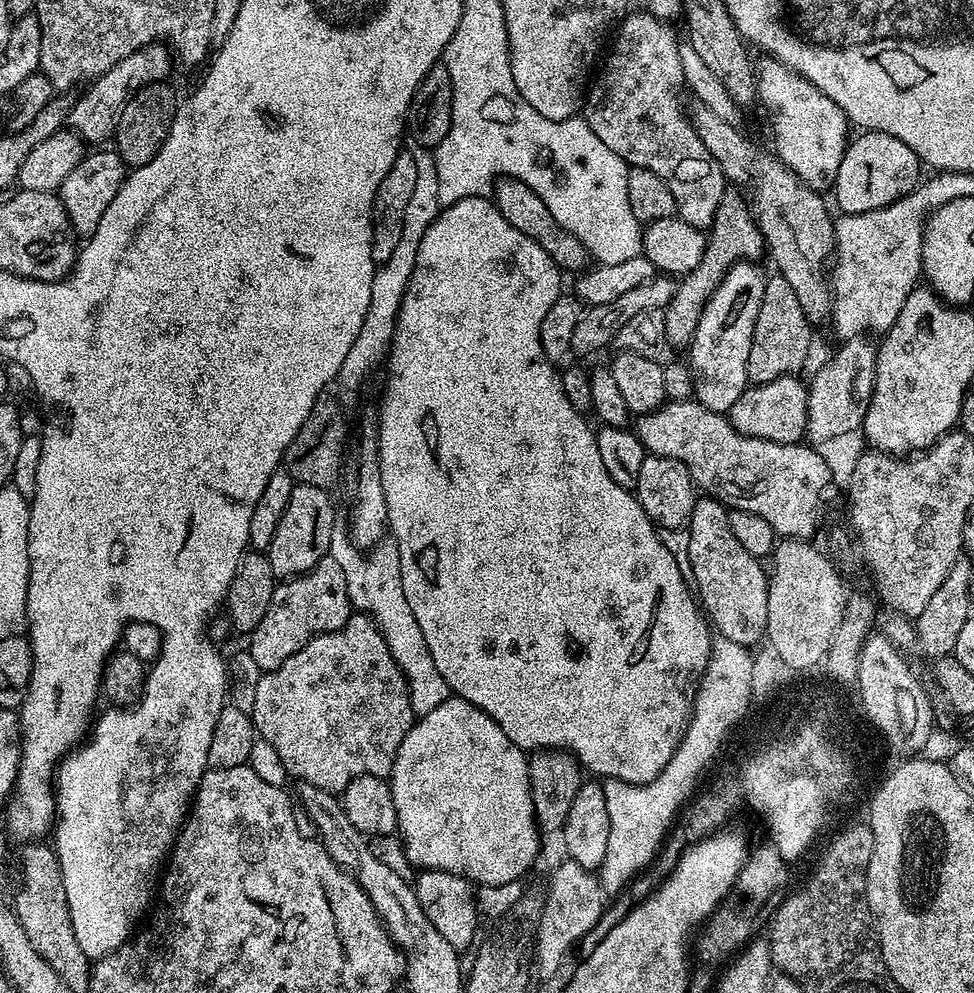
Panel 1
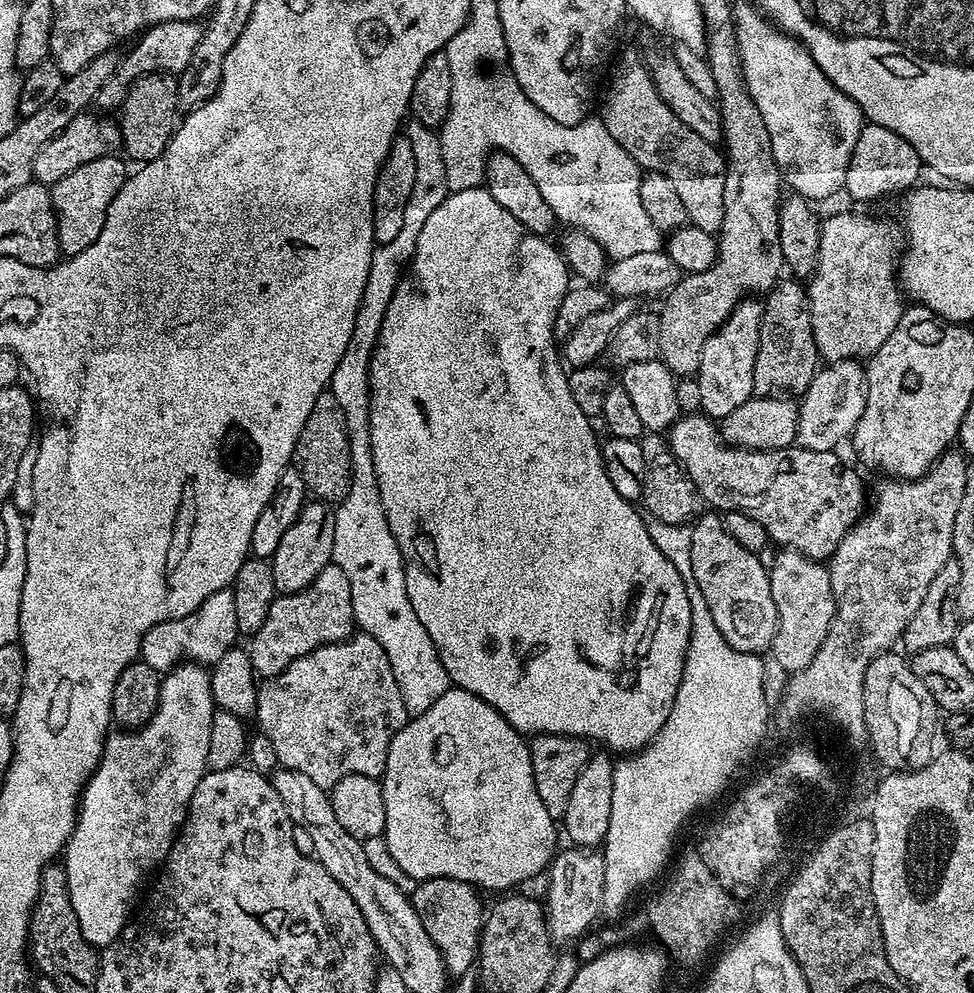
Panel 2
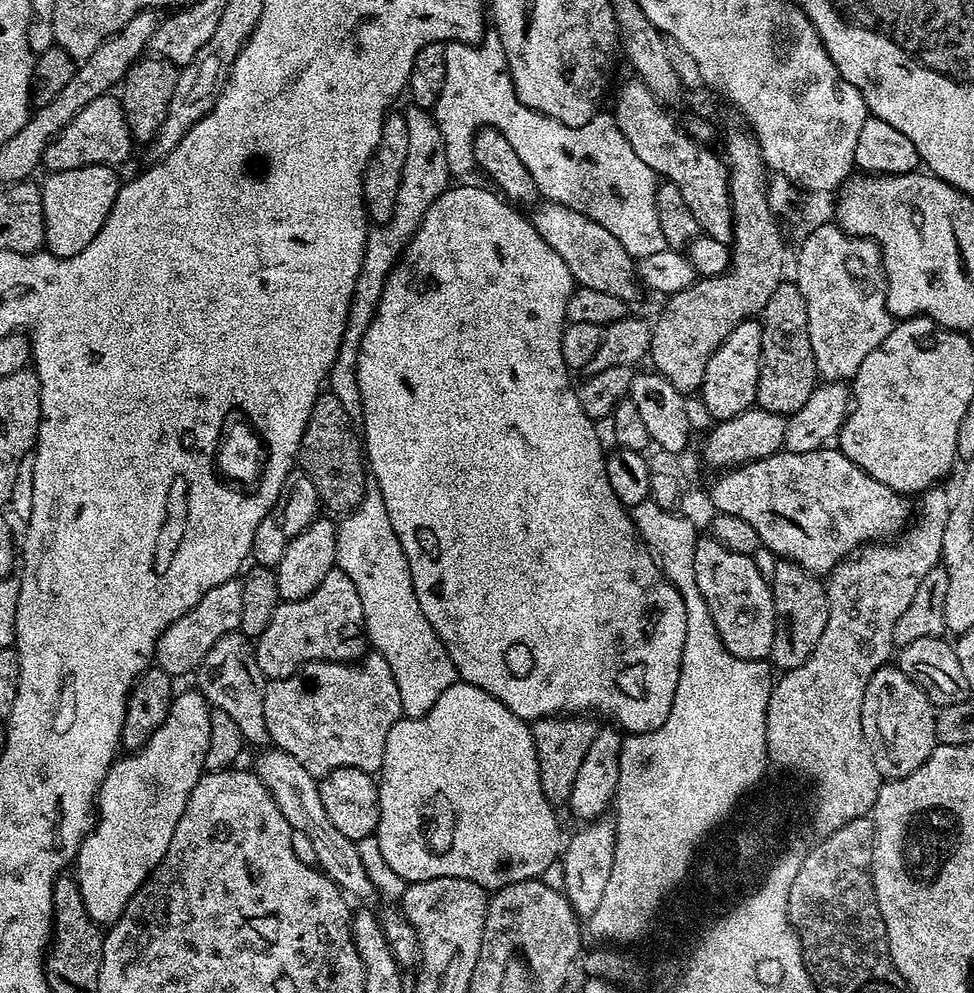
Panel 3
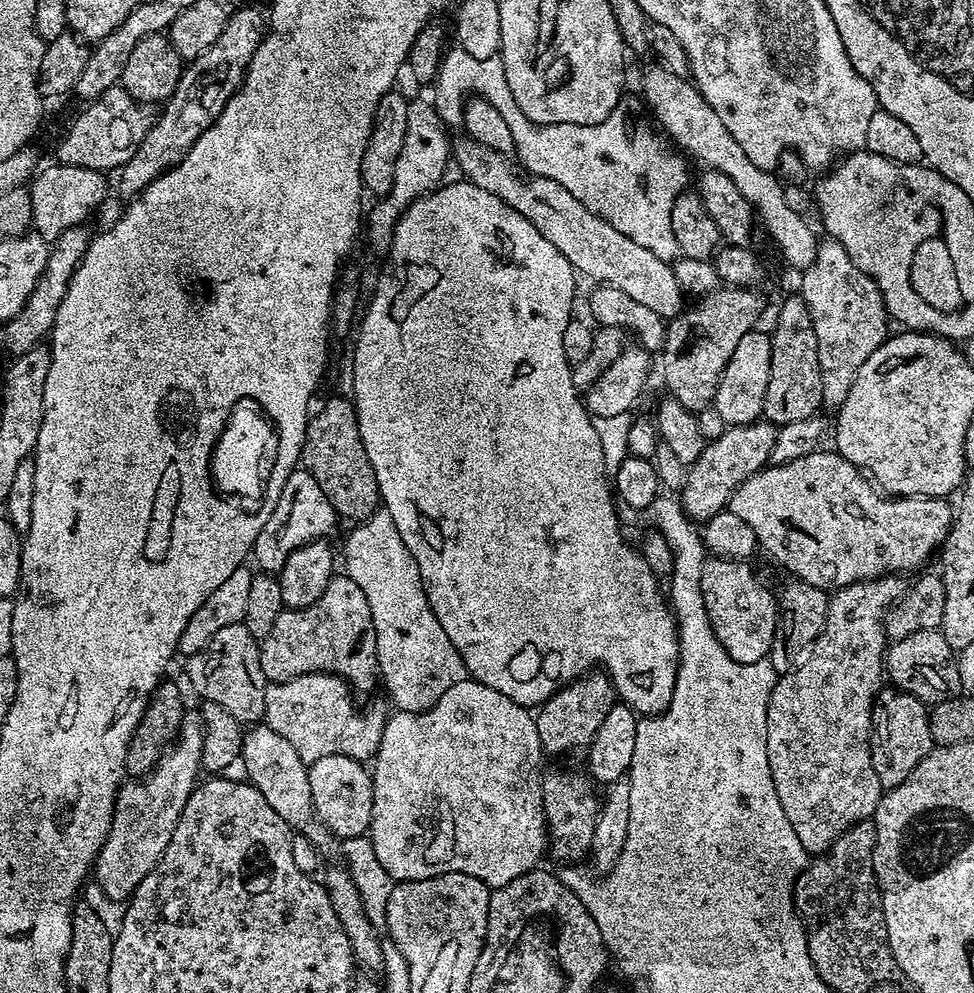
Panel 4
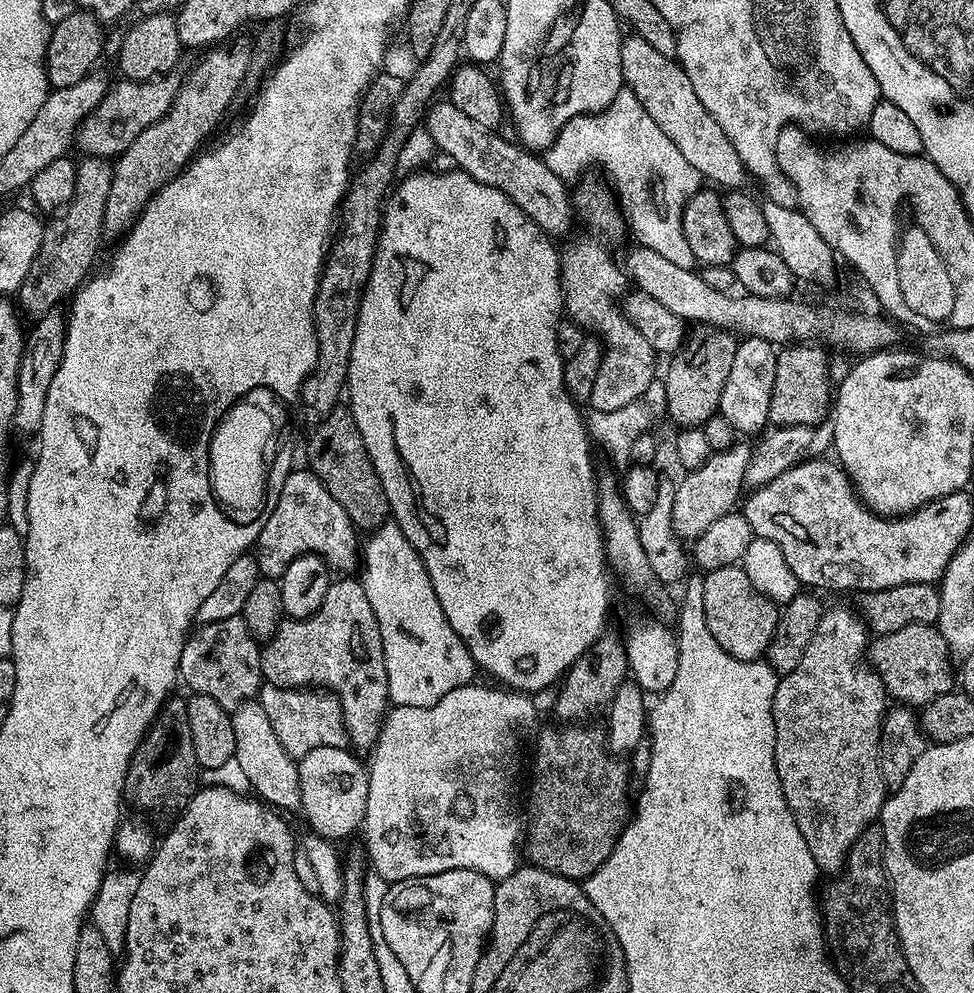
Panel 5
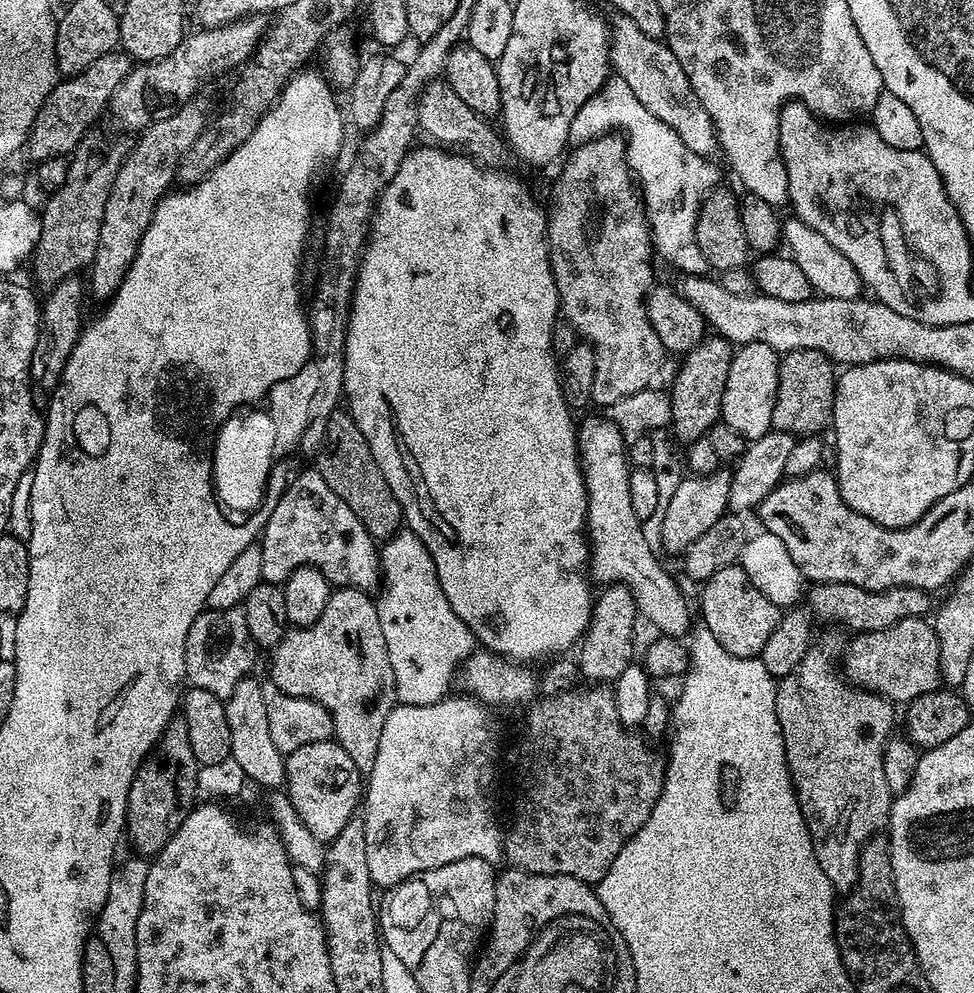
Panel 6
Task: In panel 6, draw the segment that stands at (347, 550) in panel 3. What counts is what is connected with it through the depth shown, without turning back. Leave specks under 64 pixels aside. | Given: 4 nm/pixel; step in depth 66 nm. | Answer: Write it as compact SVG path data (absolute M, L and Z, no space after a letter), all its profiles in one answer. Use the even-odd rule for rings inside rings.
M407 530L397 532L389 540L383 541L379 553L382 587L376 609L382 622L382 638L386 638L386 654L390 654L390 667L394 669L396 699L410 706L437 704L449 693L448 683L454 680L458 669L472 655L478 641L466 622L462 622L462 618L454 612L454 606L450 606L446 594L442 594L434 562L424 543L415 534Z

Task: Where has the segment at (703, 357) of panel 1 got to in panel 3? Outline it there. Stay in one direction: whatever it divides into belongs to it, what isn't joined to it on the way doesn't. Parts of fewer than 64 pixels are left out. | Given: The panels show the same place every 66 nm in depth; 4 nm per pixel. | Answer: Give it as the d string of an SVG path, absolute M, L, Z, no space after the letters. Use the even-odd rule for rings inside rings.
M756 318L744 320L738 326L734 326L734 330L720 343L718 350L714 350L710 362L706 362L706 374L698 392L703 396L706 410L710 410L713 421L734 418L756 404L758 374L762 358L760 326L761 321Z

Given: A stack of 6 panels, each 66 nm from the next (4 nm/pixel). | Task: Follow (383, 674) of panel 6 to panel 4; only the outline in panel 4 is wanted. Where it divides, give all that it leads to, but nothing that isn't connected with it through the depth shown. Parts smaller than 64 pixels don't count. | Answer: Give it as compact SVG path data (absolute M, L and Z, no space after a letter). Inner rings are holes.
M347 574L333 575L330 586L326 586L322 598L318 598L314 606L289 608L280 612L278 618L274 618L274 626L270 626L270 634L260 640L260 657L262 674L273 684L293 680L311 672L331 672L347 680L357 693L368 692L375 684L377 687L374 622L370 618L370 606L366 606L366 594L362 594L358 582L351 580Z

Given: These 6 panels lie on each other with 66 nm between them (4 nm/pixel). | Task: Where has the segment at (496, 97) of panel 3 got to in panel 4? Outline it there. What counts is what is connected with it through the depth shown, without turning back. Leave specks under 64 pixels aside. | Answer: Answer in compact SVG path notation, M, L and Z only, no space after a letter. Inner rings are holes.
M458 46L443 53L440 61L440 73L434 81L434 103L436 112L445 125L459 125L464 118L465 99L473 94L483 96L502 114L506 126L510 126L510 134L514 138L515 159L529 168L532 176L548 178L550 182L556 182L574 196L590 211L601 216L618 234L626 234L630 242L636 242L650 254L658 254L658 258L672 262L680 256L680 247L674 238L672 230L672 207L678 197L685 191L684 183L688 180L688 174L680 161L675 160L650 133L644 132L640 140L632 133L632 124L623 110L610 113L602 122L597 124L535 124L522 114L518 102L514 102L514 94L510 94L510 86L504 77L504 63L499 55L488 56L485 60L474 58L466 54Z

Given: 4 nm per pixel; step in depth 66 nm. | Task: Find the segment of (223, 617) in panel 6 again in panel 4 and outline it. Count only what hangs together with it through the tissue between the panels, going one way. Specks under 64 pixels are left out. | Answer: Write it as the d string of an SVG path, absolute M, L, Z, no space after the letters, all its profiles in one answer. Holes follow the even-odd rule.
M242 622L218 630L198 654L187 657L186 663L188 684L200 695L201 701L209 700L214 706L222 706L222 710L227 710L241 726L255 726L263 721L264 689L270 681L262 674L260 640L252 636Z

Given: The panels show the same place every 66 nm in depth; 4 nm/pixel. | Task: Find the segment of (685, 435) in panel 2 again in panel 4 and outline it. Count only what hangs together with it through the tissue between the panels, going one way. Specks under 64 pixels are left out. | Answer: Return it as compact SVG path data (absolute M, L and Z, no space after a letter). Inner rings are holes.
M817 450L784 464L769 463L753 476L747 476L732 492L727 511L738 514L738 518L754 530L761 549L765 548L795 579L825 590L875 580L877 576L909 574L922 567L931 558L932 551L934 556L952 528L954 508L947 504L947 499L881 494L873 481L847 458L835 450L824 451Z

